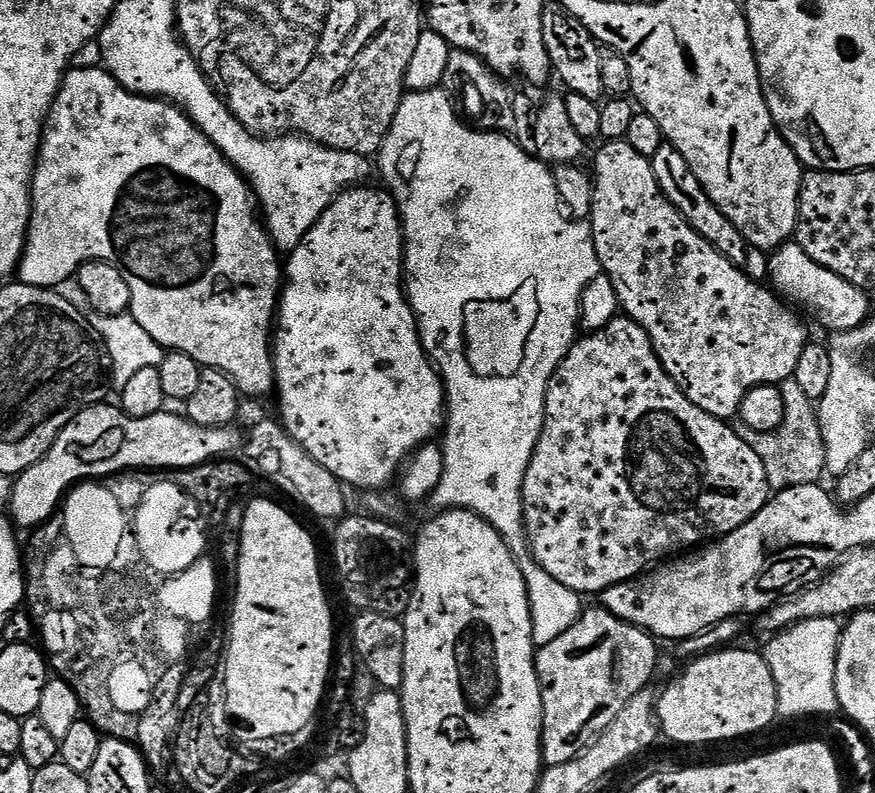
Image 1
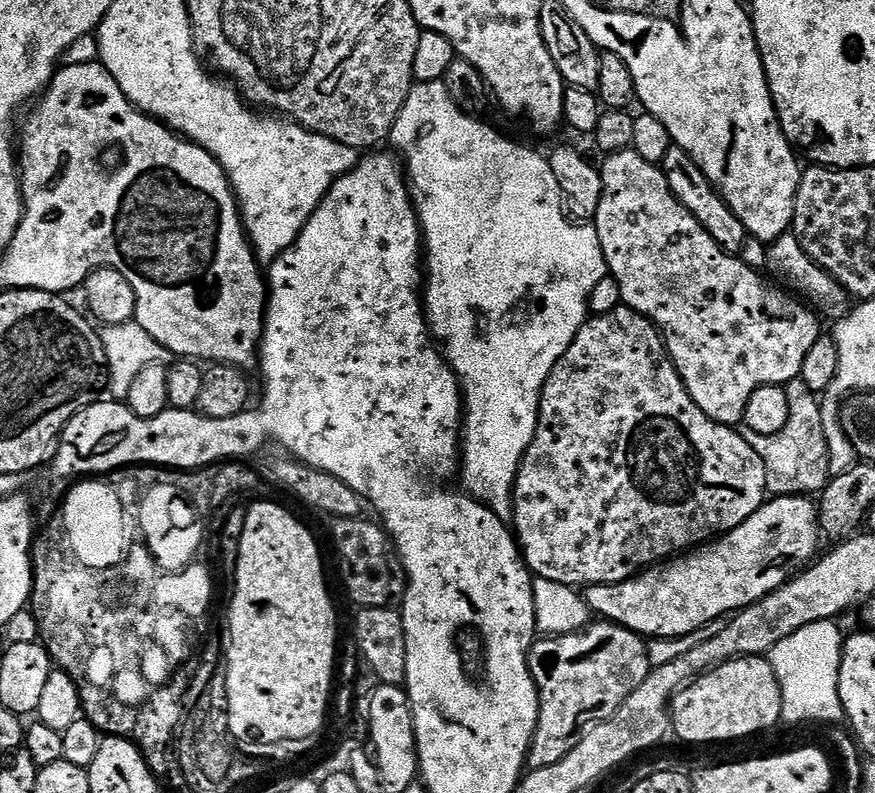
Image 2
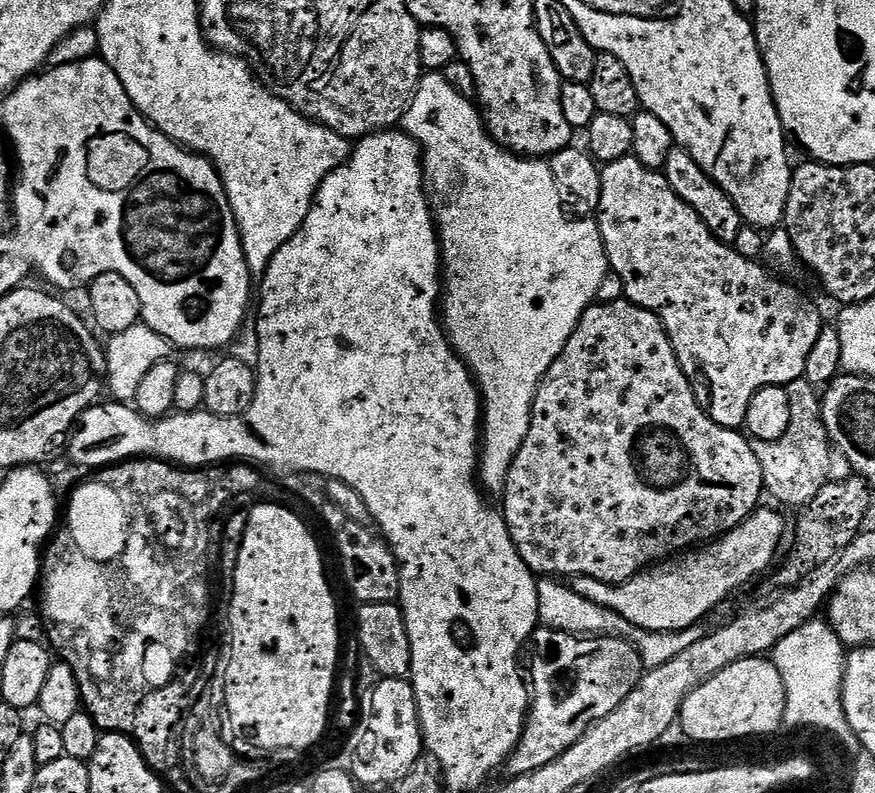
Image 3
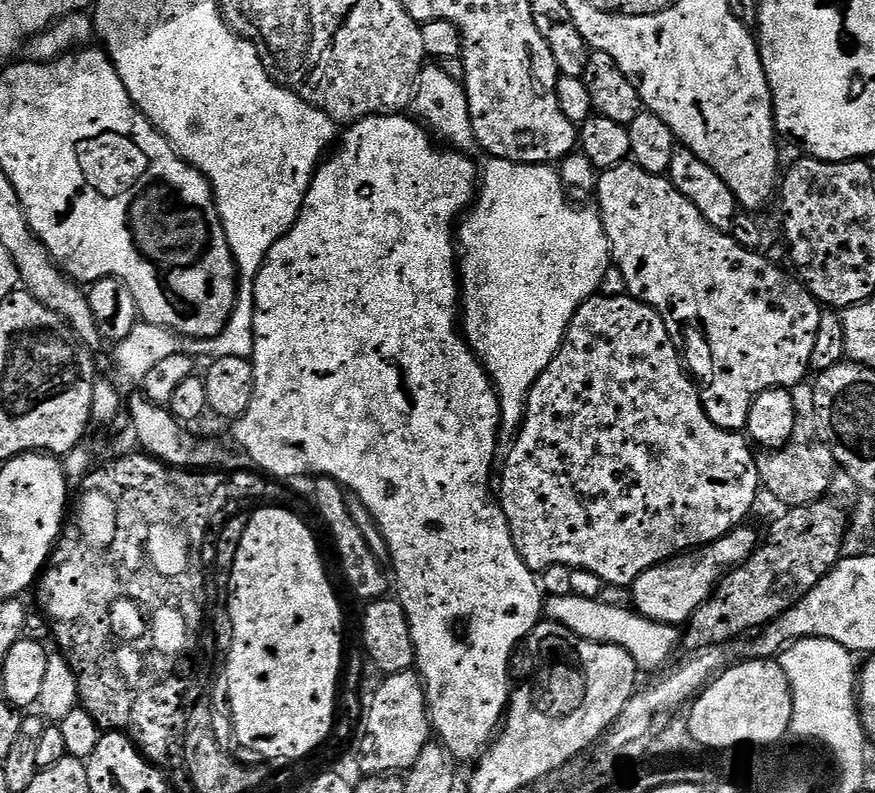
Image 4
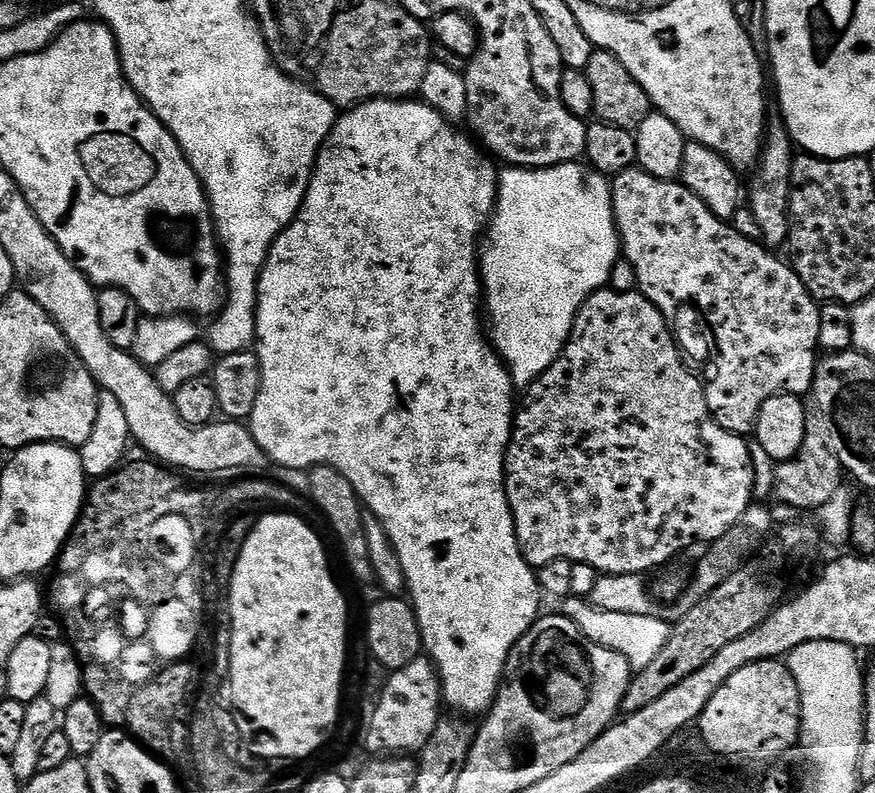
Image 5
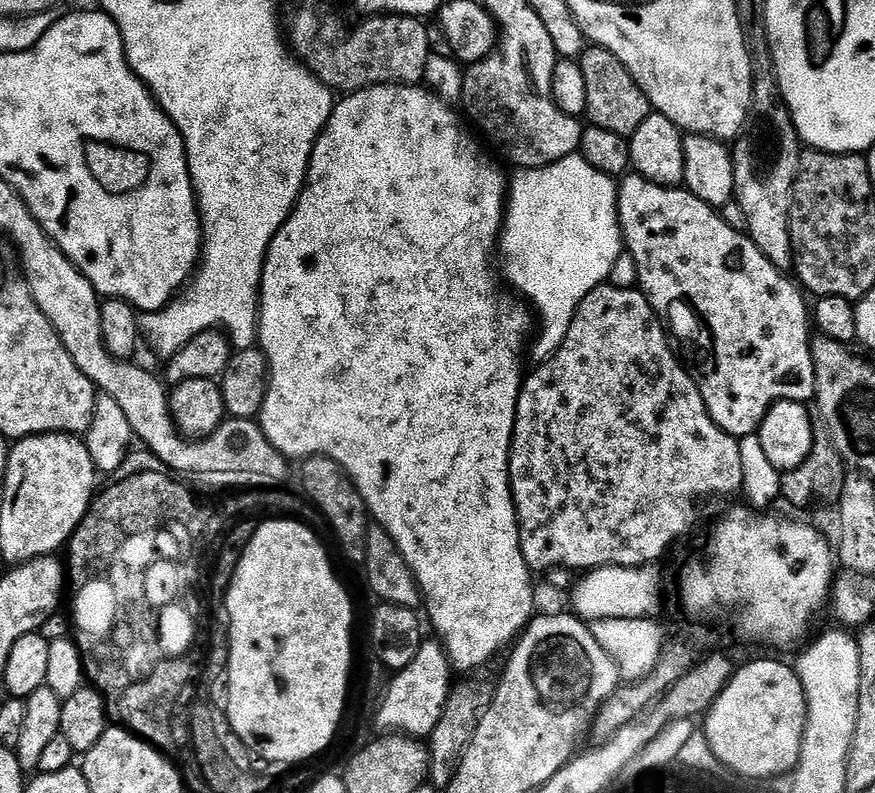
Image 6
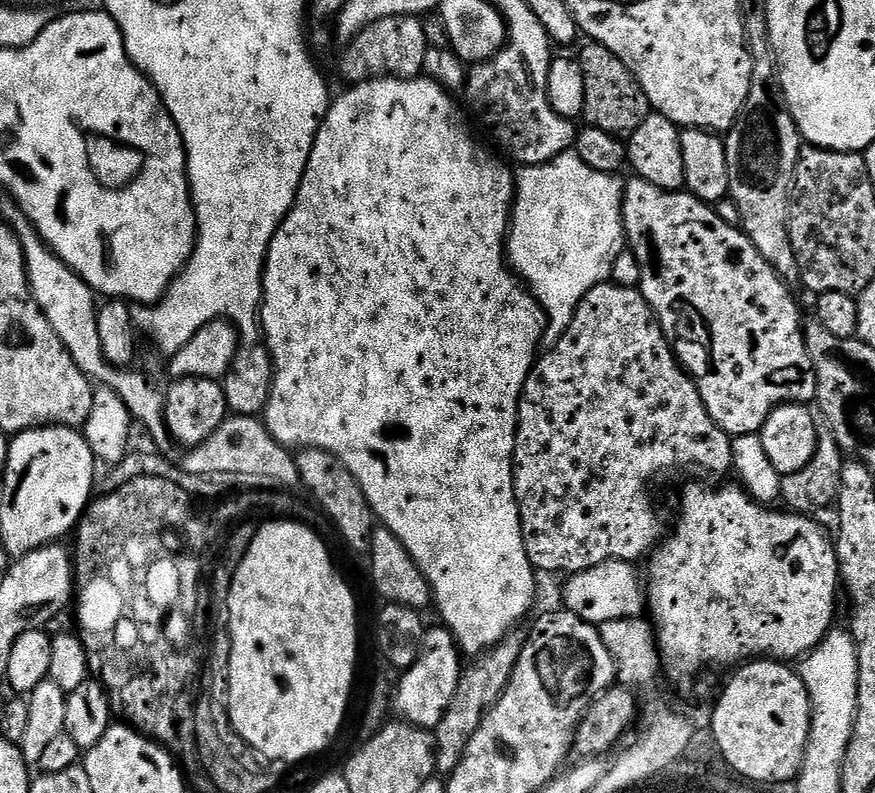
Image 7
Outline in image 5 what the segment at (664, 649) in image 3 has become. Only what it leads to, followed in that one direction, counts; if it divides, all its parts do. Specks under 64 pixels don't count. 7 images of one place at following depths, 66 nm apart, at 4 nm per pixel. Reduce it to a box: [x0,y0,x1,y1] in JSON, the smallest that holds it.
[562,598,672,673]

